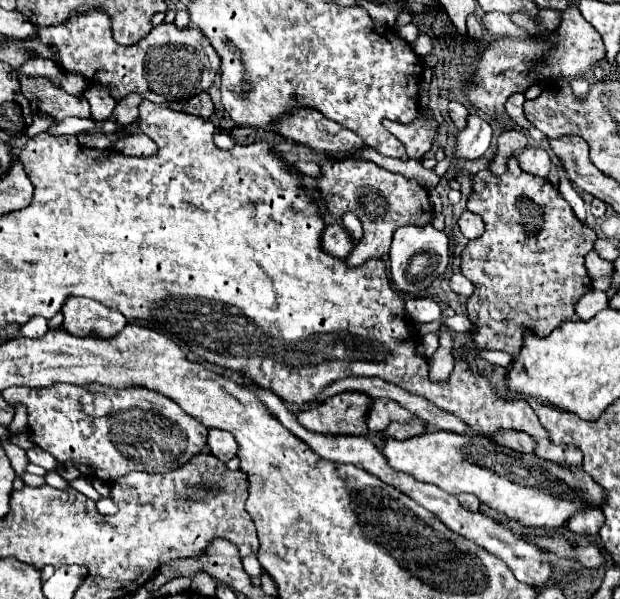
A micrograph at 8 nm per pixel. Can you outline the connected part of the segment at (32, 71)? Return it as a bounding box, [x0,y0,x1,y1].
[20,58,60,86]

